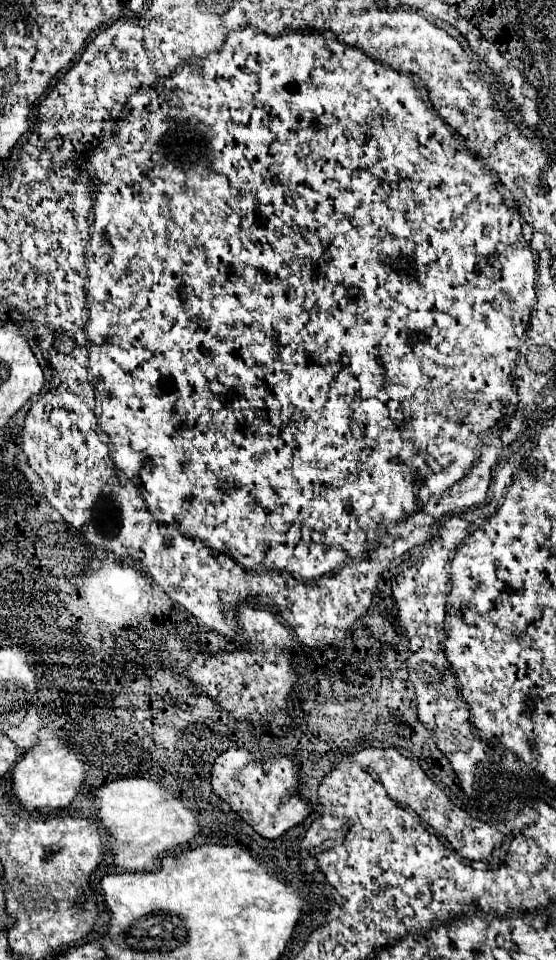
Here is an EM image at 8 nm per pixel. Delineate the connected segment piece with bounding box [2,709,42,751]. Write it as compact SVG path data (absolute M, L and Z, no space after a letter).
M28 709L28 711L26 711L26 717L22 719L22 723L16 725L16 727L10 727L10 725L6 723L6 725L2 727L2 735L6 735L10 741L16 743L16 747L18 747L20 751L24 751L24 749L30 749L30 747L34 747L34 745L38 743L36 731L38 731L40 727L42 727L42 719L36 715L34 709Z

